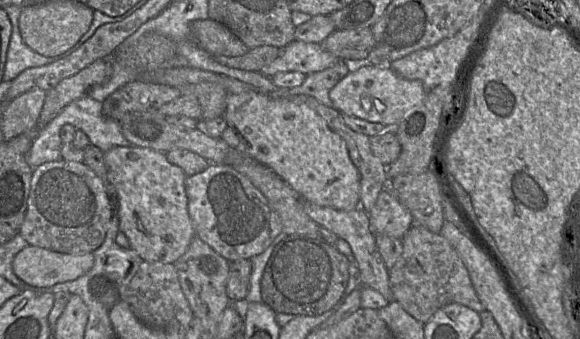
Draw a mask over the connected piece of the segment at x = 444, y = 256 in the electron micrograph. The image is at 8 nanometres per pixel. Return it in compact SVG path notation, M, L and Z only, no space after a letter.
M412 225L401 241L402 253L388 269L389 285L394 300L411 316L421 323L426 323L439 308L450 303L464 305L478 313L485 310L475 292L467 268L455 249L440 233Z

